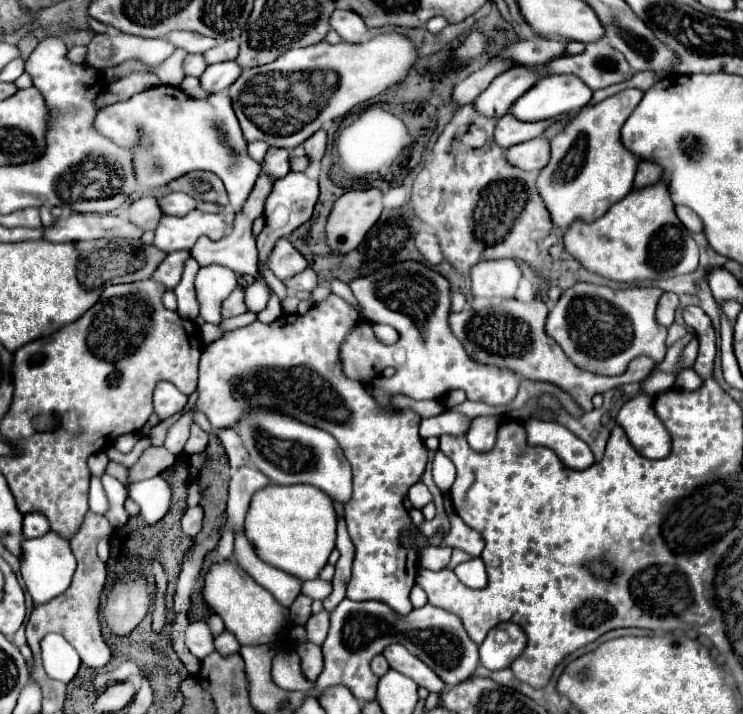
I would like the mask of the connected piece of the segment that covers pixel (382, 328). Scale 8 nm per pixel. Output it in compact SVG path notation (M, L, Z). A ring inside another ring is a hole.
M372 324L372 330L376 334L376 338L382 342L382 344L394 344L398 340L398 332L392 328L392 326L386 326L386 324Z

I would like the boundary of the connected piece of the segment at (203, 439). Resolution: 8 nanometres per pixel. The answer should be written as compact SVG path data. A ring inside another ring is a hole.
M196 424L190 426L190 438L184 446L184 452L186 454L198 454L198 452L204 452L204 448L208 446L208 440L210 440L210 434L206 434L204 430L200 430Z

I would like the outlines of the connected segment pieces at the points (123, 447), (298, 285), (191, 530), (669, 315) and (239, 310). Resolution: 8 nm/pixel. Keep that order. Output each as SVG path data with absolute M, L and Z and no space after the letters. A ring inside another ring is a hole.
M124 434L124 436L118 436L116 438L116 442L114 442L114 446L120 450L120 452L130 452L132 448L134 448L134 444L138 442L138 436L136 434Z
M306 268L304 272L300 272L300 274L296 274L296 276L284 280L284 286L286 286L290 292L314 290L316 284L318 284L318 278L316 278L316 274L312 272L312 268Z
M194 506L194 508L188 508L186 514L182 516L182 532L190 538L194 538L202 528L202 508L200 506Z
M670 292L662 294L662 298L658 302L658 308L656 308L656 322L660 326L668 328L674 322L674 310L676 310L676 306L678 306L678 296L676 294L670 294Z
M236 288L224 302L222 302L222 318L232 318L238 314L244 314L246 306L244 306L244 290Z

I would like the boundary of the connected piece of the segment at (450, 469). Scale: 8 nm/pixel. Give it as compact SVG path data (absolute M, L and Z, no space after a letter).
M438 450L436 456L434 456L434 462L432 462L432 474L434 474L434 482L436 486L446 494L456 478L456 468L454 464Z

